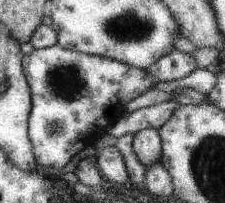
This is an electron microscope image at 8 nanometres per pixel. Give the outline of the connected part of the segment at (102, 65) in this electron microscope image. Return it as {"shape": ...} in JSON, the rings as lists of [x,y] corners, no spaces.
{"shape":[[[57,43],[24,55],[22,68],[31,92],[31,109],[27,121],[28,136],[39,170],[44,167],[61,169],[80,149],[93,145],[98,138],[107,133],[107,127],[125,114],[126,103],[156,83],[147,77],[145,71],[137,67],[129,67],[107,57],[69,51]]]}

